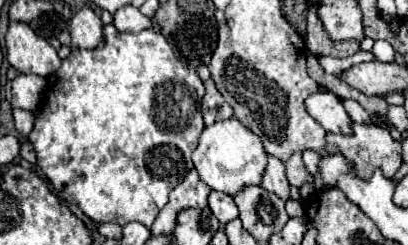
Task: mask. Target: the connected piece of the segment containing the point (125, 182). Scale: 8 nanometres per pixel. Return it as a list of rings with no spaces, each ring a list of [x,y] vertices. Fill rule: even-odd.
[[[107,25],[105,27],[105,43],[101,47],[97,47],[97,49],[73,49],[71,55],[67,59],[63,59],[61,67],[47,77],[47,81],[49,81],[49,85],[47,85],[45,101],[43,101],[43,105],[41,105],[37,117],[35,117],[35,129],[29,135],[29,143],[33,145],[35,153],[37,153],[37,167],[41,169],[43,177],[51,183],[55,193],[65,203],[77,207],[93,223],[125,225],[129,221],[139,221],[145,227],[151,227],[153,221],[157,219],[159,211],[167,205],[169,193],[193,169],[191,153],[195,151],[195,147],[199,143],[199,135],[205,127],[203,119],[201,119],[201,113],[199,113],[199,103],[201,103],[201,97],[203,97],[205,89],[203,89],[203,83],[197,77],[197,73],[193,69],[185,67],[175,57],[173,47],[167,43],[167,39],[161,33],[157,33],[153,29],[145,29],[141,33],[121,33],[113,25]]]

